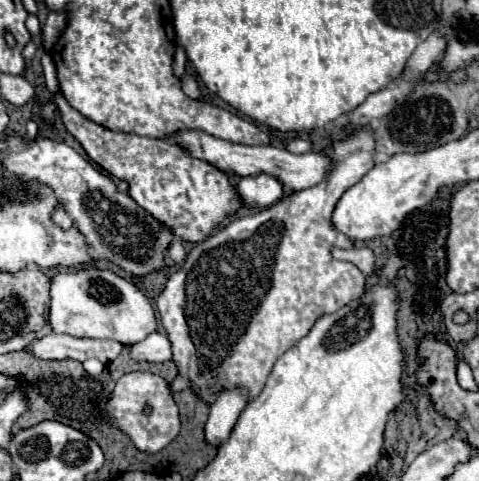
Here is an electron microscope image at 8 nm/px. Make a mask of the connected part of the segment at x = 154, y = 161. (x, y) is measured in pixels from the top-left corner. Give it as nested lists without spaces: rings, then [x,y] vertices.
[[[61,91],[55,95],[55,103],[67,131],[83,145],[87,155],[115,179],[127,181],[131,185],[129,195],[145,211],[157,217],[157,221],[169,225],[177,237],[201,243],[225,219],[225,215],[237,211],[233,181],[211,163],[191,157],[181,145],[139,135],[111,133],[75,111]]]

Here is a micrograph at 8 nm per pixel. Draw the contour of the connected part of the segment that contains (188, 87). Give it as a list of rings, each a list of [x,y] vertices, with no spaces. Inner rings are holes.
[[[185,75],[181,79],[181,85],[183,85],[183,93],[189,97],[189,99],[199,99],[199,87],[197,87],[197,81],[189,75]]]

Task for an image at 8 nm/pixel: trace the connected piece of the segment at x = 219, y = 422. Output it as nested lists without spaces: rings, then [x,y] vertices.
[[[235,387],[235,389],[223,389],[219,397],[211,403],[209,419],[205,423],[205,439],[219,447],[225,439],[229,439],[241,411],[249,403],[249,391]]]

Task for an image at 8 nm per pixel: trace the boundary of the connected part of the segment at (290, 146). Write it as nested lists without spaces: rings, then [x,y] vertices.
[[[293,139],[293,141],[289,141],[285,149],[291,151],[291,153],[311,153],[311,151],[315,151],[313,145],[311,145],[309,141],[303,141],[303,139]]]

